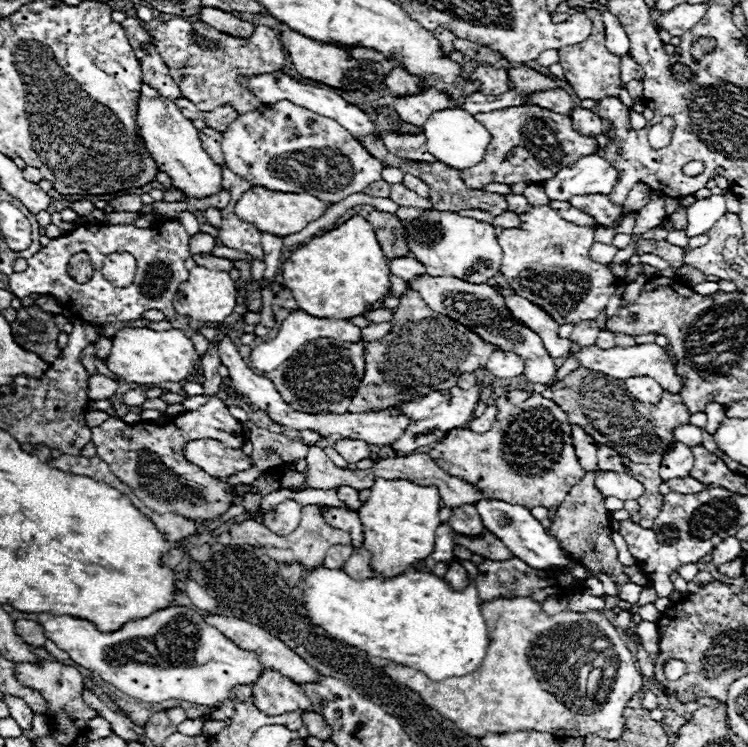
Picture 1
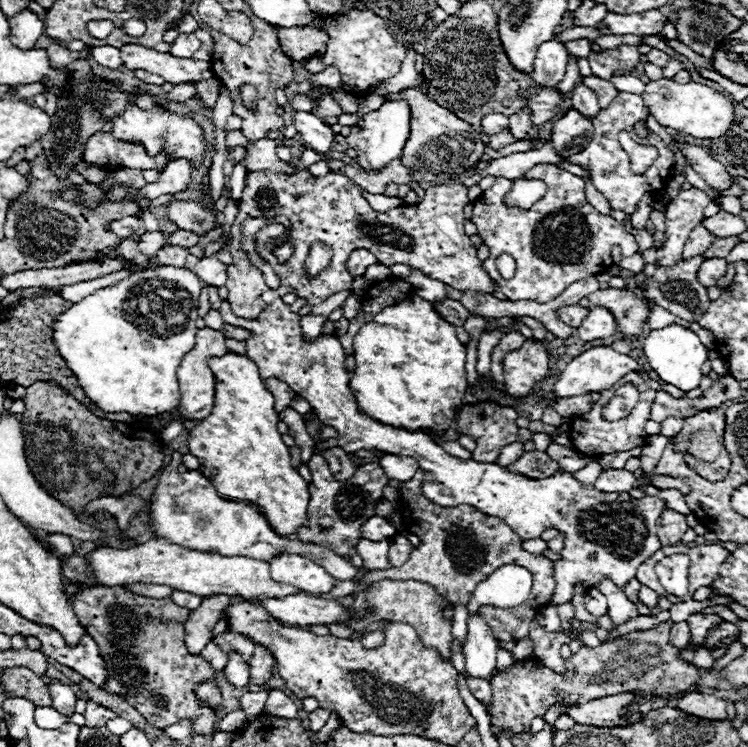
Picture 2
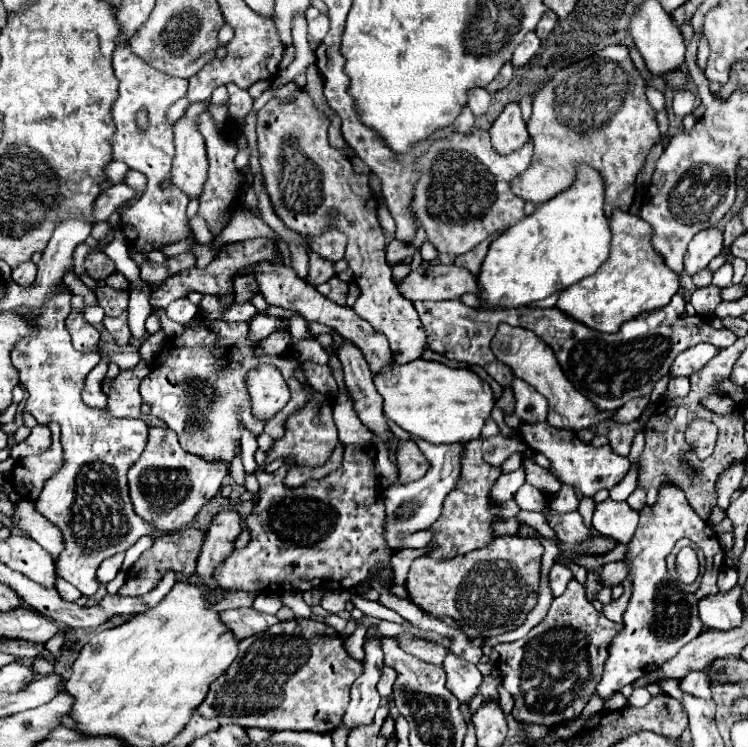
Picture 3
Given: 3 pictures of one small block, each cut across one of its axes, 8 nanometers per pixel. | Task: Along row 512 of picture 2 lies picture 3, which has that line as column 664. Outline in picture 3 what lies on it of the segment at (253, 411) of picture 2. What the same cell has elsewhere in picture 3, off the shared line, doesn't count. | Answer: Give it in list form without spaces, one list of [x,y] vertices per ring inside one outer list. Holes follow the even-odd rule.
[[[616,210],[610,218],[612,244],[608,260],[596,270],[596,274],[586,276],[578,284],[564,290],[556,306],[576,322],[596,330],[614,334],[620,326],[642,312],[652,312],[664,308],[670,298],[678,292],[678,274],[672,272],[660,254],[652,248],[652,226],[640,216]]]

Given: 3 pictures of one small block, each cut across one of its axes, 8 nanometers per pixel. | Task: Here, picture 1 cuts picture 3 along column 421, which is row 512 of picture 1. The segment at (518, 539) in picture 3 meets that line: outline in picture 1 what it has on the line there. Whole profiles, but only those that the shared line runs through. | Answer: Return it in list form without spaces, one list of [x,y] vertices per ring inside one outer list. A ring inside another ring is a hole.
[[[588,472],[576,486],[572,486],[572,490],[568,492],[568,498],[564,498],[558,512],[554,514],[554,522],[548,528],[548,532],[562,542],[562,546],[566,548],[572,560],[580,562],[582,566],[594,572],[608,574],[618,584],[628,582],[626,574],[622,572],[622,564],[616,558],[616,546],[610,540],[610,534],[612,534],[610,516],[608,516],[608,510],[604,508],[604,496],[594,486],[594,474]]]

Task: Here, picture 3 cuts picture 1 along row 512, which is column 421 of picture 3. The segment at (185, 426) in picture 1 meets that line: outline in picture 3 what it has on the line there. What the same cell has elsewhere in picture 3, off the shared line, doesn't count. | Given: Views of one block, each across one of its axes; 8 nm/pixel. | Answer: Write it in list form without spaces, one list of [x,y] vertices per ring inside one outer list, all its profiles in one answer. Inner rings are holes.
[[[484,130],[450,134],[444,140],[436,140],[420,158],[422,176],[412,200],[414,216],[424,226],[434,248],[438,252],[460,256],[488,236],[500,234],[520,222],[526,216],[524,200],[512,194],[510,182],[528,168],[530,160],[532,142],[526,142],[524,148],[510,156],[502,156],[492,148],[490,136]]]

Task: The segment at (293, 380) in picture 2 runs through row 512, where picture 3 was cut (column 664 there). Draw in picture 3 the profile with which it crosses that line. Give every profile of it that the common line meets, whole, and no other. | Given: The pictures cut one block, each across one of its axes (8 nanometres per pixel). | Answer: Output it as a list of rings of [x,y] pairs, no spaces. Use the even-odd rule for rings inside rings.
[[[664,484],[660,488],[660,498],[654,506],[644,506],[640,510],[640,522],[628,548],[630,550],[626,560],[630,564],[630,574],[634,576],[634,590],[624,612],[624,628],[612,638],[612,644],[608,646],[604,676],[596,686],[596,694],[604,702],[610,700],[612,694],[620,692],[626,684],[632,684],[640,676],[656,670],[660,664],[676,656],[684,644],[696,638],[704,630],[698,614],[698,600],[718,592],[719,570],[714,568],[714,556],[720,552],[720,542],[714,538],[714,530],[690,508],[684,492],[672,484]],[[680,538],[690,538],[698,548],[702,548],[706,556],[706,572],[700,582],[700,598],[684,598],[680,586],[668,582],[666,556],[672,552]]]

